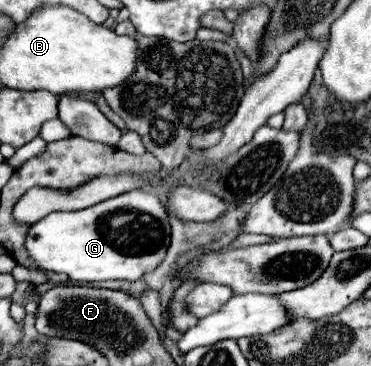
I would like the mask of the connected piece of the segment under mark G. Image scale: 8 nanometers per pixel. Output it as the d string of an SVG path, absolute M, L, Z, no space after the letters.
M134 189L118 197L96 203L80 211L54 211L42 217L30 227L26 247L34 263L44 271L56 271L68 275L76 283L108 281L108 279L128 279L136 281L144 273L154 271L166 257L170 247L170 223L168 213L160 199L144 189Z

